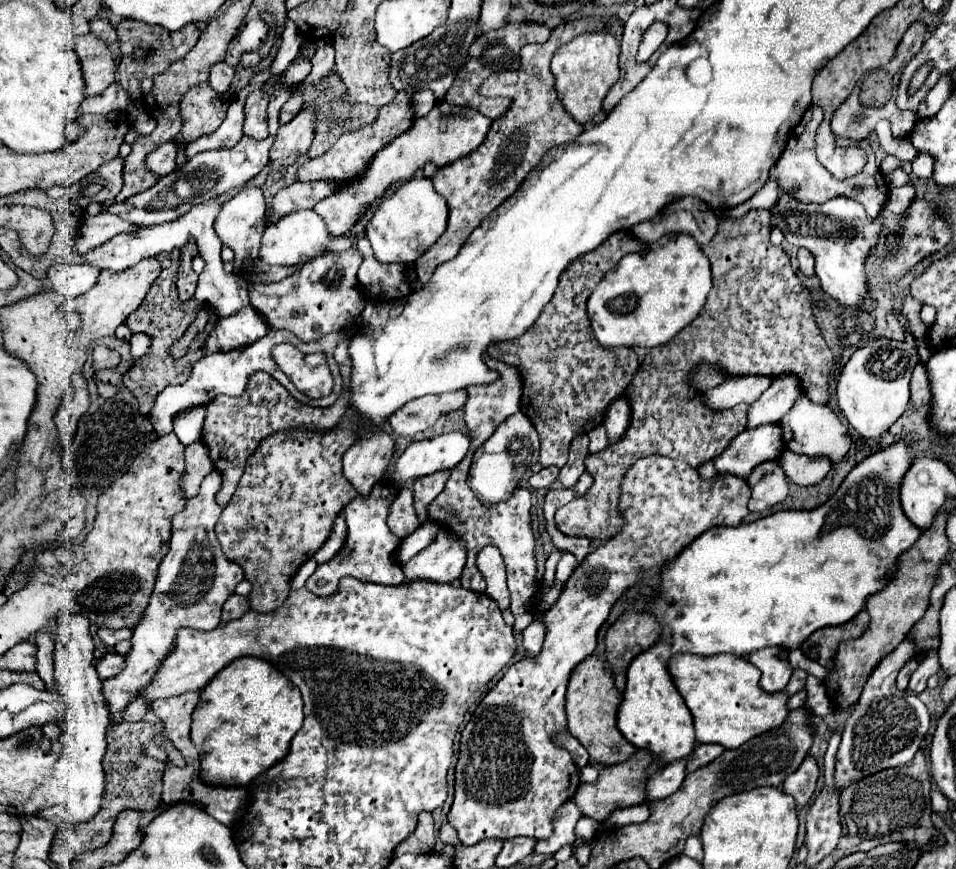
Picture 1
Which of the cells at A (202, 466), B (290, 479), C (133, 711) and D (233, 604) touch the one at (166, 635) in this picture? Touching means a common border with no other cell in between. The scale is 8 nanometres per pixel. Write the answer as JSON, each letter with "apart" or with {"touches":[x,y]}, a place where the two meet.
{"A":{"touches":[200,484]},"B":{"touches":[221,547]},"C":{"touches":[126,706]},"D":{"touches":[223,605]}}

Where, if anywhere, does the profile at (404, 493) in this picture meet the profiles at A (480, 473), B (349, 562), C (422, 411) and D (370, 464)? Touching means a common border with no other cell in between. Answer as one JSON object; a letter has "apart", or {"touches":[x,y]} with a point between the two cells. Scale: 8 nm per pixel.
{"A":"apart","B":{"touches":[387,515]},"C":"apart","D":"apart"}

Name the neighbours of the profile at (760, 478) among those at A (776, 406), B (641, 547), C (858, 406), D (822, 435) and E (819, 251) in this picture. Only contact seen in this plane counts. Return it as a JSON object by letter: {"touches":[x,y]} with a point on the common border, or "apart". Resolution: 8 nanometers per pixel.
{"A":"apart","B":{"touches":[750,494]},"C":"apart","D":"apart","E":"apart"}

